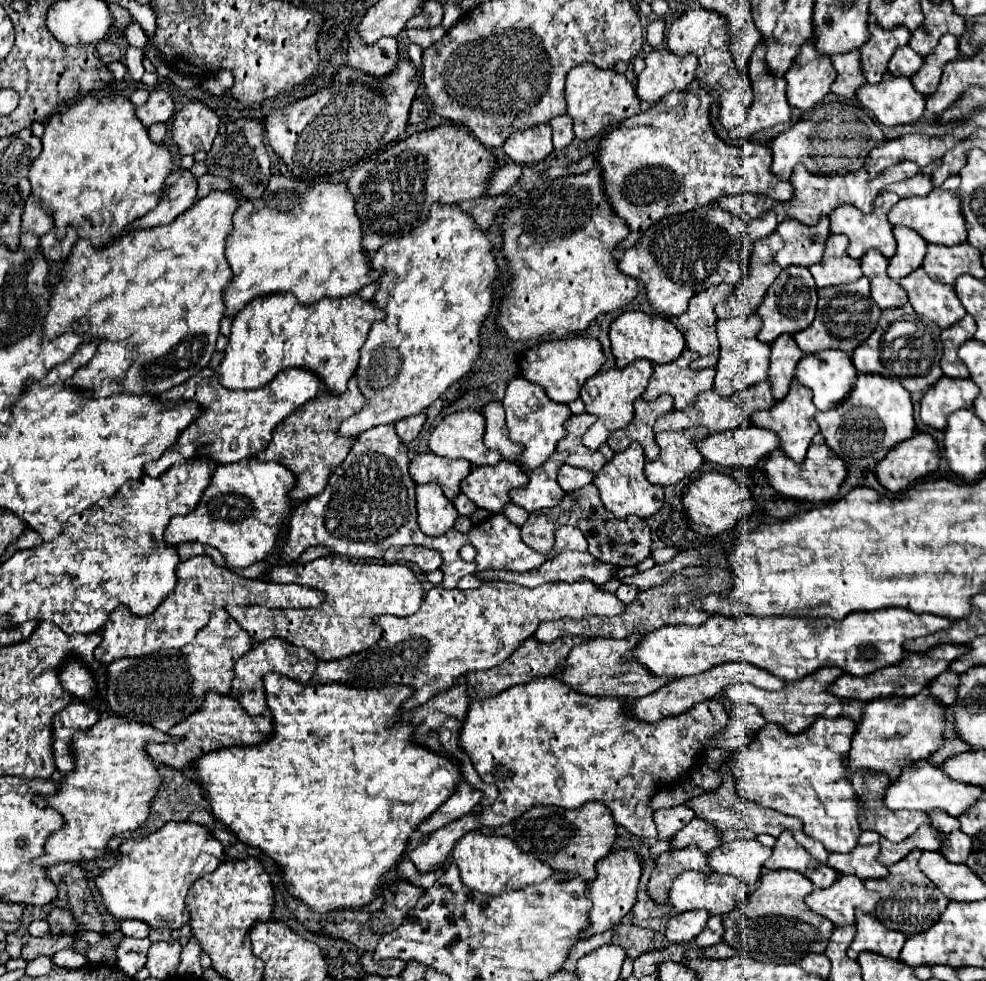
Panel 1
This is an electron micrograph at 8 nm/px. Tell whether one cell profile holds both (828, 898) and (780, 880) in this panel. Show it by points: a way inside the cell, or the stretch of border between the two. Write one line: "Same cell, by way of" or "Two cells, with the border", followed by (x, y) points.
Two cells, with the border (814, 887), (813, 891), (805, 898), (805, 902), (814, 913), (826, 917), (835, 926)

